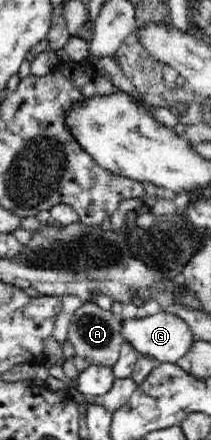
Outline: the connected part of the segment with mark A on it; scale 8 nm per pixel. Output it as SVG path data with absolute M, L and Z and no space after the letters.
M83 304L75 312L69 327L68 338L75 347L75 355L85 358L91 365L113 368L119 360L120 351L125 337L122 335L122 325L119 316L110 310L103 310L97 304Z

